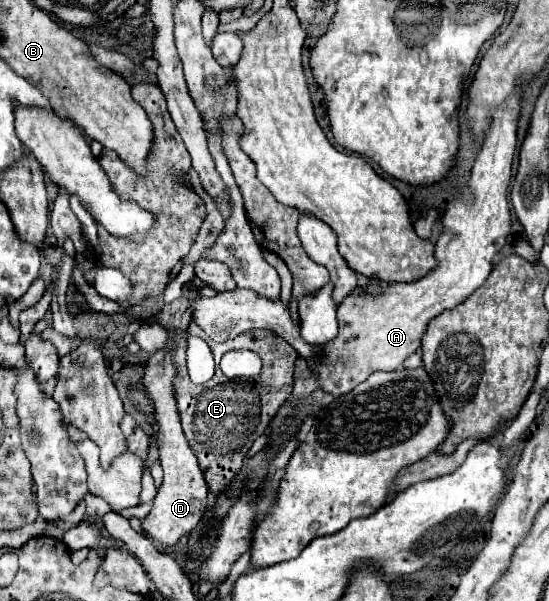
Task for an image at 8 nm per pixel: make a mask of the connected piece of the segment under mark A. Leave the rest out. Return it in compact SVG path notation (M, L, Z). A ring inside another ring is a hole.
M513 93L493 113L493 125L489 129L491 133L487 135L483 149L471 169L471 179L467 185L467 193L471 195L471 199L469 201L451 201L445 209L445 215L441 221L443 231L435 243L437 267L413 283L393 283L377 297L349 295L343 299L343 303L337 309L339 335L325 345L323 359L319 365L315 365L323 391L333 393L333 395L343 395L343 393L355 389L359 383L363 383L375 371L397 369L411 353L415 353L421 347L421 337L423 337L431 319L435 319L437 315L441 315L447 309L455 309L457 305L461 305L467 297L471 297L487 281L487 277L491 273L491 265L493 265L493 255L505 245L509 229L511 229L511 207L509 207L509 199L507 199L507 189L511 183L511 163L513 163L513 153L515 153L515 143L517 143L519 97L521 97L519 93Z

